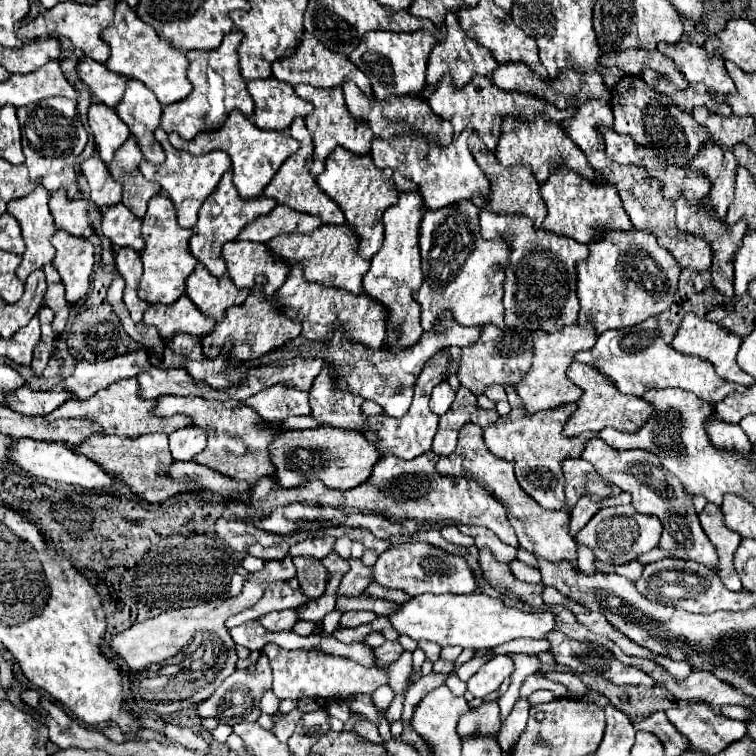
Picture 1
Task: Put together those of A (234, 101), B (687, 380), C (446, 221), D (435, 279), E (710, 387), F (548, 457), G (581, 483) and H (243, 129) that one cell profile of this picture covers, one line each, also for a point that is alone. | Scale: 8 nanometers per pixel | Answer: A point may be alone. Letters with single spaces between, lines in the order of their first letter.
A
B E
C D
F
G
H

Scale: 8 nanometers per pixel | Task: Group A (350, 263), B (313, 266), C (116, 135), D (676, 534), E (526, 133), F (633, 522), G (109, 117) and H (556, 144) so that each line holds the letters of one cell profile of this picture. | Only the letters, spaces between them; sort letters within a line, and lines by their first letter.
A B
C G
D
E H
F

